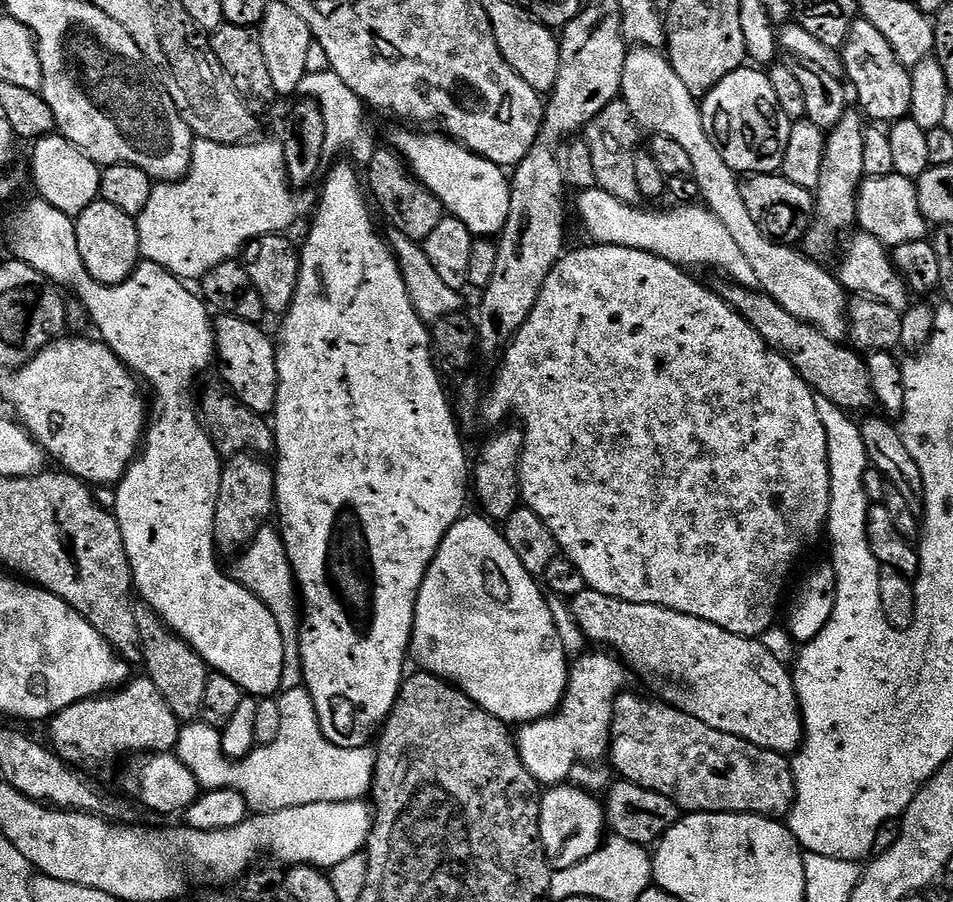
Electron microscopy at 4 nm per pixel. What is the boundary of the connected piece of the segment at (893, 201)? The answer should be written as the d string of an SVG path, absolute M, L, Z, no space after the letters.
M868 176L861 183L856 197L856 218L867 235L872 236L885 246L895 246L923 240L929 235L930 224L920 213L916 185L904 176Z

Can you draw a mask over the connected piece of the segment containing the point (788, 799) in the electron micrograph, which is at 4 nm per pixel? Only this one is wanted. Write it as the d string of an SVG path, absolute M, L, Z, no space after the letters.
M625 690L612 703L612 739L610 741L610 764L623 779L632 784L640 784L643 788L653 788L658 794L666 794L666 798L674 801L685 813L690 812L752 812L755 816L771 816L773 818L787 817L792 811L792 804L796 801L796 783L792 773L792 761L783 752L766 750L738 738L734 734L726 734L722 730L714 730L714 726L706 726L698 718L694 718L679 707L671 708L660 700L648 701L644 696L635 696L632 690Z

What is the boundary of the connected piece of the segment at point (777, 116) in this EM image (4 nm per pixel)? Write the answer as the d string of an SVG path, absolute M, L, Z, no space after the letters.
M742 66L737 72L731 72L722 82L718 82L706 93L702 100L702 115L704 127L709 133L716 134L719 130L725 136L722 151L726 162L737 174L776 174L784 161L783 152L786 150L788 135L792 124L786 113L780 110L774 94L774 86L769 82L763 71L752 66Z

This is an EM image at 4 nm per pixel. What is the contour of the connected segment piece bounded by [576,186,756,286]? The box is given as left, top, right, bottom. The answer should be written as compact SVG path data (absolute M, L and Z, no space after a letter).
M589 186L584 193L576 200L576 212L580 215L580 220L584 223L584 228L598 244L613 244L619 248L633 248L649 252L655 256L661 256L663 260L669 260L671 264L689 266L693 264L696 268L721 268L724 272L729 272L731 279L735 283L745 286L756 284L754 270L750 270L750 262L742 258L742 249L734 242L734 238L726 231L726 226L718 222L718 218L713 212L708 211L703 206L672 206L669 212L647 212L644 206L633 206L614 198L614 194L606 194L606 190L595 186Z

